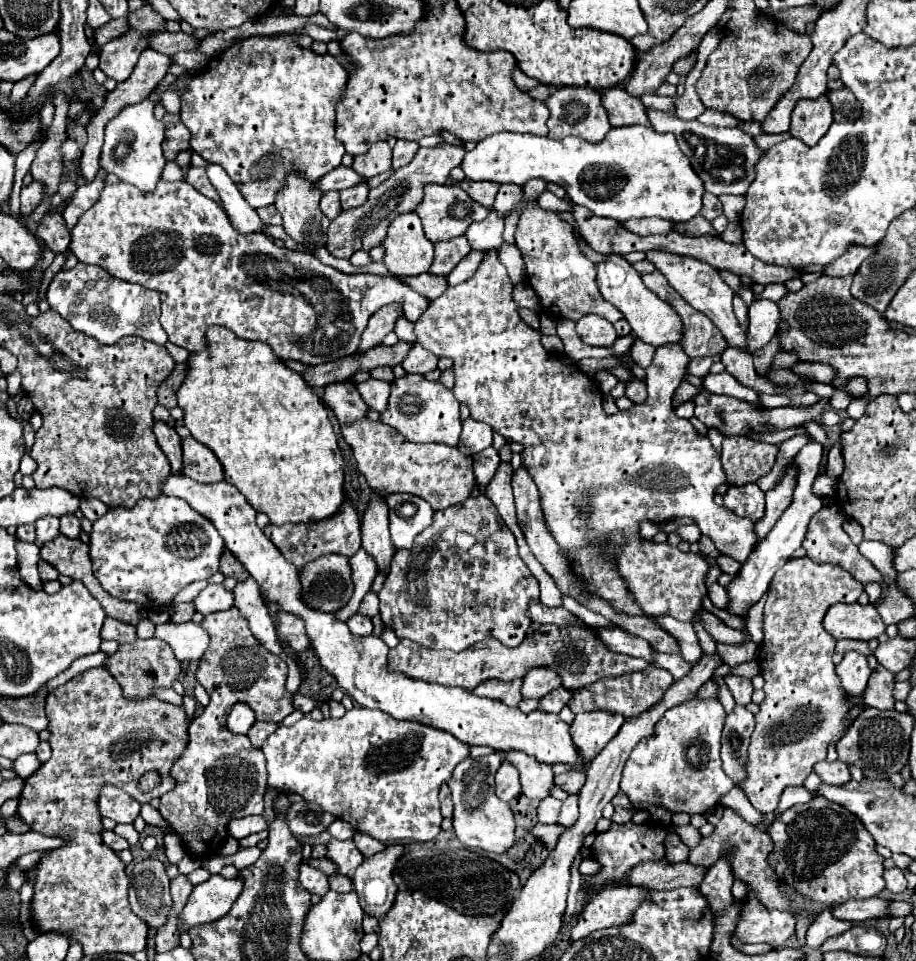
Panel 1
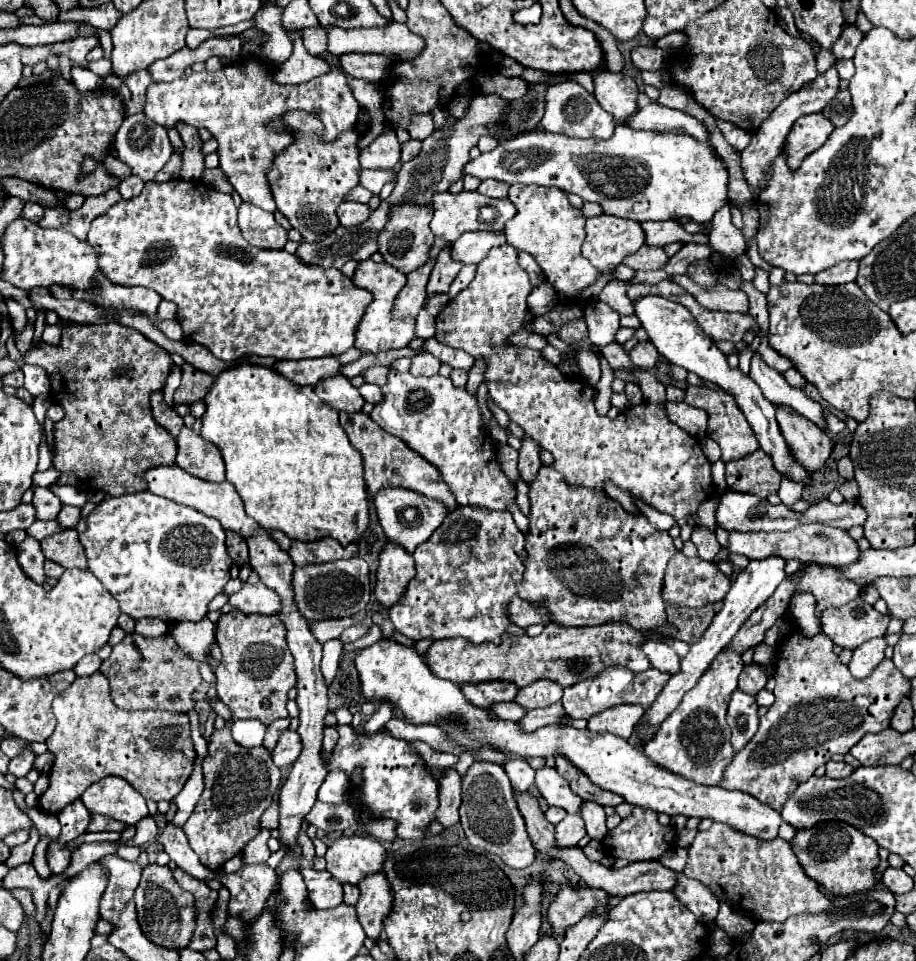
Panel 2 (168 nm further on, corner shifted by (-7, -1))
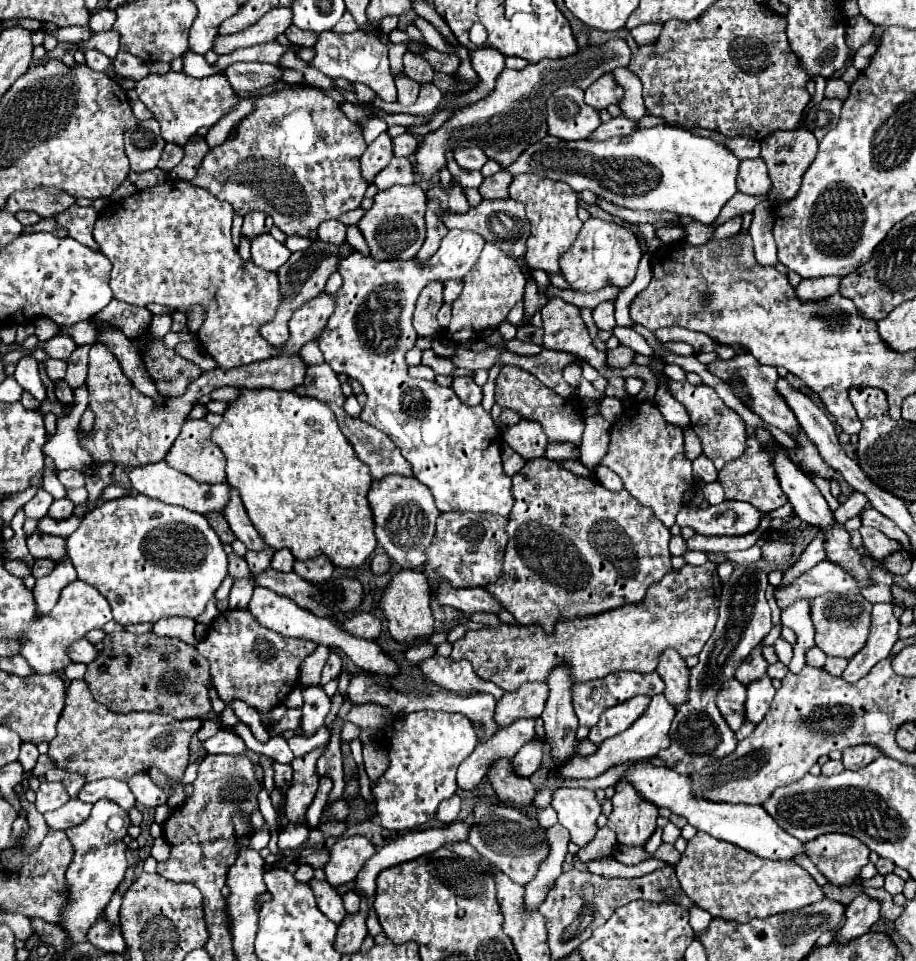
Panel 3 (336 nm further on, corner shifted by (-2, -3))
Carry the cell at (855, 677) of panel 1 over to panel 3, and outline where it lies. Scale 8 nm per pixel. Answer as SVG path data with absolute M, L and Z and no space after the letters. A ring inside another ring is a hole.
M873 604L869 640L859 654L849 660L843 680L855 684L871 672L871 668L891 654L893 644L899 640L899 620L893 616L891 604Z

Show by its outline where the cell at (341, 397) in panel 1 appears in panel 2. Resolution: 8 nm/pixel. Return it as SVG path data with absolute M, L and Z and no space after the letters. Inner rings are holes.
M342 374L322 380L314 386L314 390L328 406L338 412L360 412L364 406L364 398L360 396L358 388L354 388L350 380Z

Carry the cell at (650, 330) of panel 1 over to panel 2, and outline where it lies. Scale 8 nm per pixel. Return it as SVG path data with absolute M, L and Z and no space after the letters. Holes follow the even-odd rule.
M642 296L634 302L634 314L638 316L642 328L648 332L648 338L650 342L658 348L658 352L668 358L672 364L676 366L682 366L686 368L688 372L694 372L698 374L700 378L704 380L710 380L714 384L718 384L720 388L724 388L726 392L730 392L740 410L744 412L746 420L750 422L758 442L760 442L760 448L764 452L768 452L774 460L774 466L778 468L780 474L790 474L794 480L808 480L808 474L804 474L804 470L792 460L790 452L788 452L788 446L784 444L784 438L780 436L780 428L778 428L778 422L776 422L776 408L772 406L772 402L768 402L760 388L752 382L750 376L742 374L738 368L730 368L728 362L726 362L726 356L716 348L716 344L712 344L712 340L702 332L702 328L696 324L696 320L692 318L692 314L682 306L682 304L676 304L672 300L666 300L662 296Z

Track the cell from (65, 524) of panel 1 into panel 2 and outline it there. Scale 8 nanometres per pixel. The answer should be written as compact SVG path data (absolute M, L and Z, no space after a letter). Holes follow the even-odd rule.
M64 506L58 514L58 522L62 528L76 528L78 520L80 520L80 508L76 506Z

